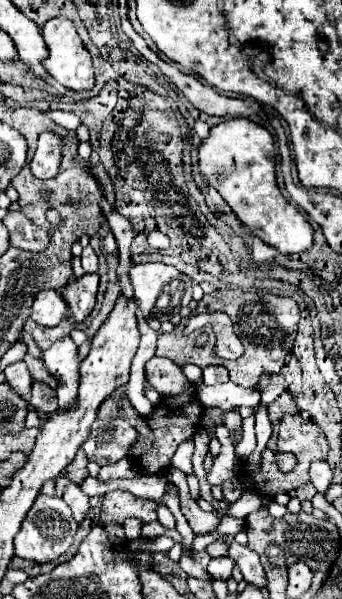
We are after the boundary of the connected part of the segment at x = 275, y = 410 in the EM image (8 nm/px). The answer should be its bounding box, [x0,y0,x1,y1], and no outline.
[267,392,297,448]

